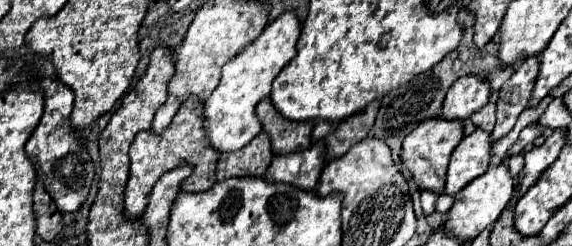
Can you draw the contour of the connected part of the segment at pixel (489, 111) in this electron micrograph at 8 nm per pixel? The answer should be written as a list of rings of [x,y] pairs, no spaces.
[[[488,103],[486,107],[482,107],[480,111],[476,111],[472,117],[472,123],[478,127],[478,129],[484,129],[484,131],[492,131],[494,129],[494,123],[496,123],[496,105],[494,103]]]

